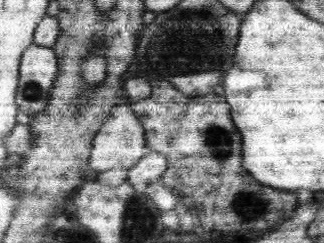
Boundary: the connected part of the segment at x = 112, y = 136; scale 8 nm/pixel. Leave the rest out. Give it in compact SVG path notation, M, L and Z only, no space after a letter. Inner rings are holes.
M117 103L110 112L110 115L92 142L92 149L88 158L88 164L100 174L104 170L115 167L128 168L129 170L139 162L148 152L145 130L139 117L133 113L129 104Z

